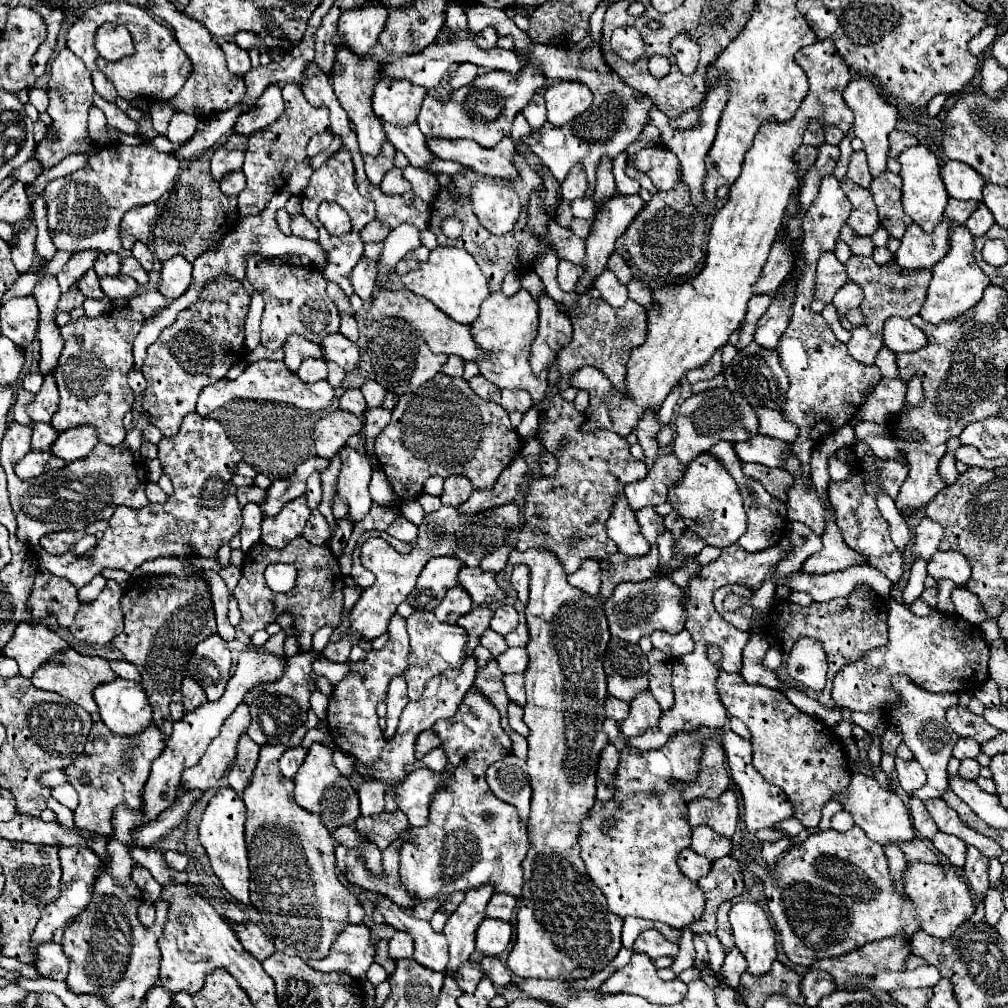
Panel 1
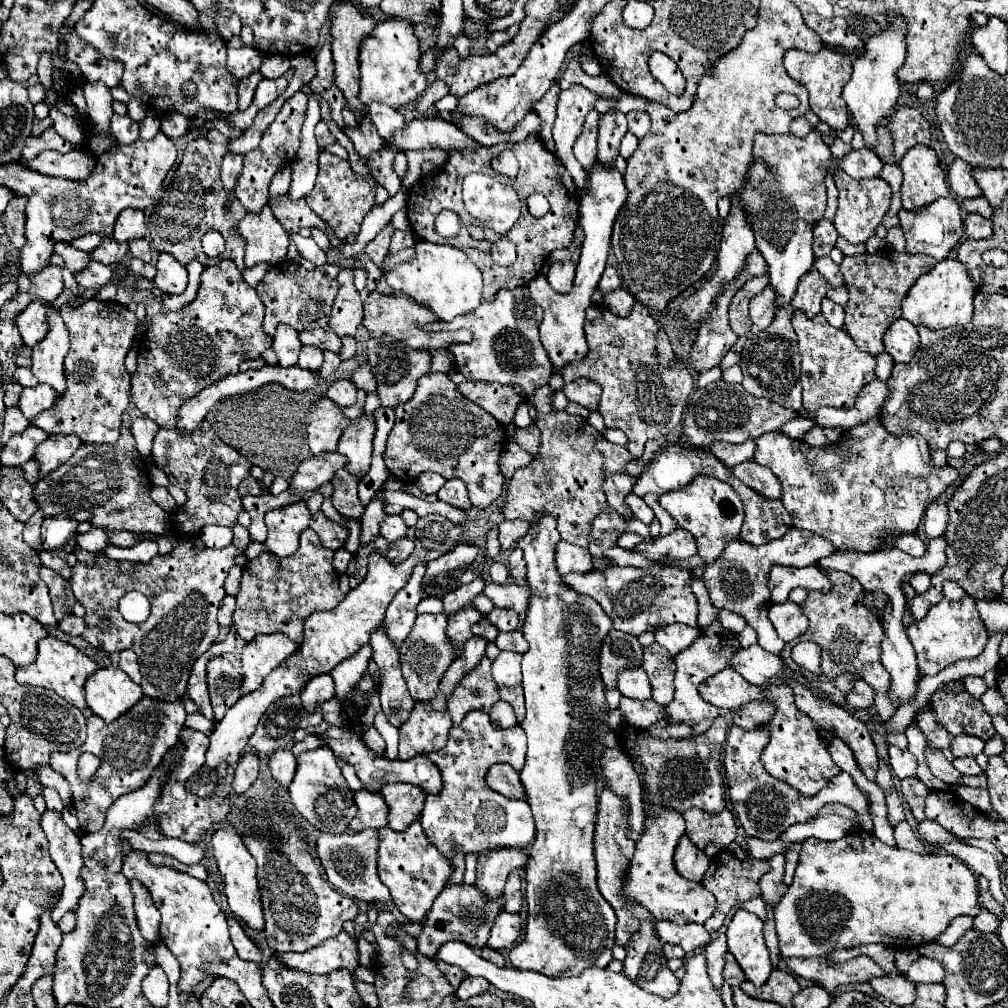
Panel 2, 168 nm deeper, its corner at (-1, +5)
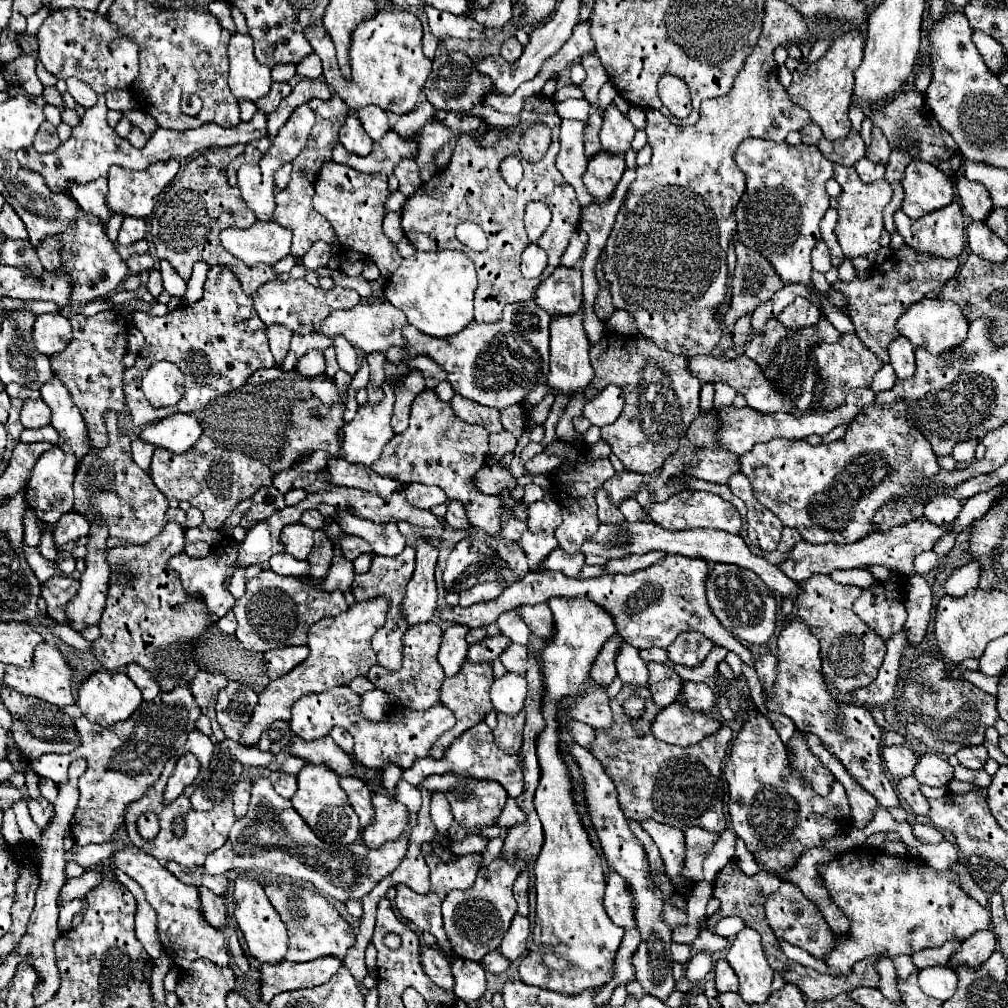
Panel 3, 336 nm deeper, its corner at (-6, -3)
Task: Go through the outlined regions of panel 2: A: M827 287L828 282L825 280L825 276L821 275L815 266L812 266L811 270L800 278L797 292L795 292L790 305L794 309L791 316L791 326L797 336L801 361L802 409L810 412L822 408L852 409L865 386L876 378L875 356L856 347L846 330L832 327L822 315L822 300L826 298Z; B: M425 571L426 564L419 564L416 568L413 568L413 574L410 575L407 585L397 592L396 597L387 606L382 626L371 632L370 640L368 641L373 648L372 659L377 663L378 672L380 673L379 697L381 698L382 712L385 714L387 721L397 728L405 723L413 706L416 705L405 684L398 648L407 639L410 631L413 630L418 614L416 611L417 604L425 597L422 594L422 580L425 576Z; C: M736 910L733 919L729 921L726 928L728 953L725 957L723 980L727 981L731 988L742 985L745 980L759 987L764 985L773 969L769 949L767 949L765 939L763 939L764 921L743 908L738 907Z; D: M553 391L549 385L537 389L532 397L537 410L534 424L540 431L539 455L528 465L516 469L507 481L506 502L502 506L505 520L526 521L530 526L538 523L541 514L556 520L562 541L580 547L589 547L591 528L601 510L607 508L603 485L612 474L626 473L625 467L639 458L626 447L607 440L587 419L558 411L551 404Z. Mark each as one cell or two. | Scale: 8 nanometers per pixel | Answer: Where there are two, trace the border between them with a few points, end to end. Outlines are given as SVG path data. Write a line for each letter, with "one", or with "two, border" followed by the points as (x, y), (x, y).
A: two, border (794, 310), (800, 309), (809, 317), (814, 316), (819, 311), (821, 312)
B: two, border (382, 625), (382, 629), (397, 648)
C: two, border (728, 952), (732, 954), (747, 979)
D: one

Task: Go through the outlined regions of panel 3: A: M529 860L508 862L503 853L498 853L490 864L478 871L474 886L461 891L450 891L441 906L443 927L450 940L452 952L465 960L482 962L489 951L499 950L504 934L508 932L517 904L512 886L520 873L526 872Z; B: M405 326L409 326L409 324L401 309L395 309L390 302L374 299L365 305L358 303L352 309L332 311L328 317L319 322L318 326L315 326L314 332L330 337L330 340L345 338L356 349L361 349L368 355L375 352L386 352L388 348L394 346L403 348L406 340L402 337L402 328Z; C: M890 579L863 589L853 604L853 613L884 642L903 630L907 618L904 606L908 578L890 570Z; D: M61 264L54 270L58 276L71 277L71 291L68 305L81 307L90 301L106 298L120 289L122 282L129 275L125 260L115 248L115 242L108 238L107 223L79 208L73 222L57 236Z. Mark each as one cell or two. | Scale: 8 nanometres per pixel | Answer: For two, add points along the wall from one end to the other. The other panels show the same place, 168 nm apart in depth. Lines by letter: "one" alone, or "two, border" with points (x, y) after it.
A: one
B: one
C: one
D: one

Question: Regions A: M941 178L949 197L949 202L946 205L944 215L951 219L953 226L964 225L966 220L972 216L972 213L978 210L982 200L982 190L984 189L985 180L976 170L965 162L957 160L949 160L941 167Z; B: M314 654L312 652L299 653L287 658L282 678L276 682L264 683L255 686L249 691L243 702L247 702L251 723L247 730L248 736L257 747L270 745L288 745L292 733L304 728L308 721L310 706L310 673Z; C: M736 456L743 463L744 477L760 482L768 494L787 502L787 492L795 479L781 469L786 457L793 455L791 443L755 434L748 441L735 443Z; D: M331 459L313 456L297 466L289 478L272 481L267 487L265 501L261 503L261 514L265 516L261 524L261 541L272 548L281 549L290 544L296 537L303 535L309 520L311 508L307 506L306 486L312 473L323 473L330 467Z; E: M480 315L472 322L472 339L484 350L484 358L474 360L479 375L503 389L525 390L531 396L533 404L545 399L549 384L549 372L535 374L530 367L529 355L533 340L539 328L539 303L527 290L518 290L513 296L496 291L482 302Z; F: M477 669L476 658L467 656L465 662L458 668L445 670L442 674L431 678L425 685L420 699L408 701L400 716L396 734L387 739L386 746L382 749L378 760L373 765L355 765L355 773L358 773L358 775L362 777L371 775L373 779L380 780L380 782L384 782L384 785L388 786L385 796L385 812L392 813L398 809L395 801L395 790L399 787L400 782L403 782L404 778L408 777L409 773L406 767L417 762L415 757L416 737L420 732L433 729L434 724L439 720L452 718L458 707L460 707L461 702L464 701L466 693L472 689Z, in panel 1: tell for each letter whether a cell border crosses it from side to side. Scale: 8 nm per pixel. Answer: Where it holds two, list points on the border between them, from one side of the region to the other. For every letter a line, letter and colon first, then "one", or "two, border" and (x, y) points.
A: two, border (949, 198), (974, 199), (980, 202)
B: one
C: two, border (743, 463), (754, 462), (780, 467)
D: two, border (304, 495), (302, 494), (292, 499), (276, 515), (265, 517)
E: one
F: one

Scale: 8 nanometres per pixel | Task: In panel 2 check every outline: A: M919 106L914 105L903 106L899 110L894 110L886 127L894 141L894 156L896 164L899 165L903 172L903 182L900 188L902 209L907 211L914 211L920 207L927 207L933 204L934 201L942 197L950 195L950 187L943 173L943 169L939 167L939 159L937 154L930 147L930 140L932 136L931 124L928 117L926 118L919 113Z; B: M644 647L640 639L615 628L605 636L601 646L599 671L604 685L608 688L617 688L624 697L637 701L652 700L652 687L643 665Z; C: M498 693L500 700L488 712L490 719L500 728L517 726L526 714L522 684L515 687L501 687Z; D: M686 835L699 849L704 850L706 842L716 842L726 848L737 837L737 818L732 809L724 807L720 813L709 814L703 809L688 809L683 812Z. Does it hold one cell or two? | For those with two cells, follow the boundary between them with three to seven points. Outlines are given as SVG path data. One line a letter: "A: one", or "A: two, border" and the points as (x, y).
A: two, border (929, 146), (921, 143), (914, 144), (902, 155), (899, 163)
B: two, border (641, 667), (623, 670), (617, 676), (617, 687)
C: two, border (500, 700), (505, 700), (512, 706), (518, 722)
D: one

